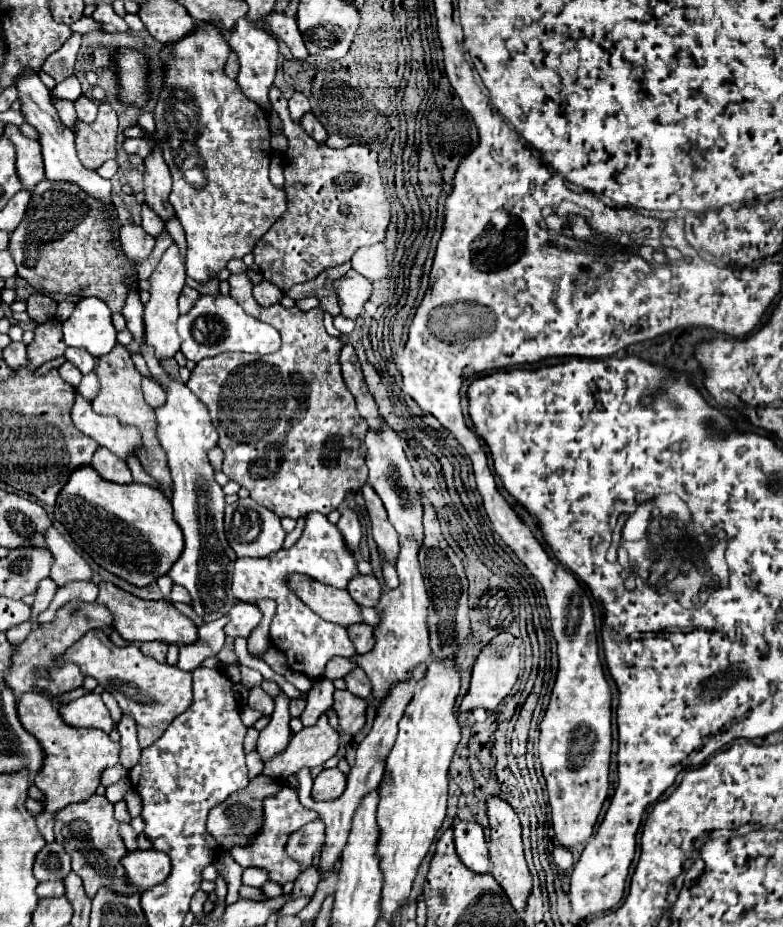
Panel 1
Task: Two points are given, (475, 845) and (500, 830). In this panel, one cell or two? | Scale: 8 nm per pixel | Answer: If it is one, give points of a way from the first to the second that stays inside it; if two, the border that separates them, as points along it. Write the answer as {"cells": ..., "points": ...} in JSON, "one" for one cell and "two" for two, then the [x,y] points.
{"cells":"two","points":[[488,843],[488,849],[490,852],[490,859],[492,864],[492,872],[490,873],[490,875]]}

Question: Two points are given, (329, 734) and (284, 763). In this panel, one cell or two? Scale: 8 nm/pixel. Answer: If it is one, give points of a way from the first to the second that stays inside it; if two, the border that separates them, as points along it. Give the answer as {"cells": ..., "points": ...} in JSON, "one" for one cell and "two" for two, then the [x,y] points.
{"cells":"one","points":[[308,754]]}

